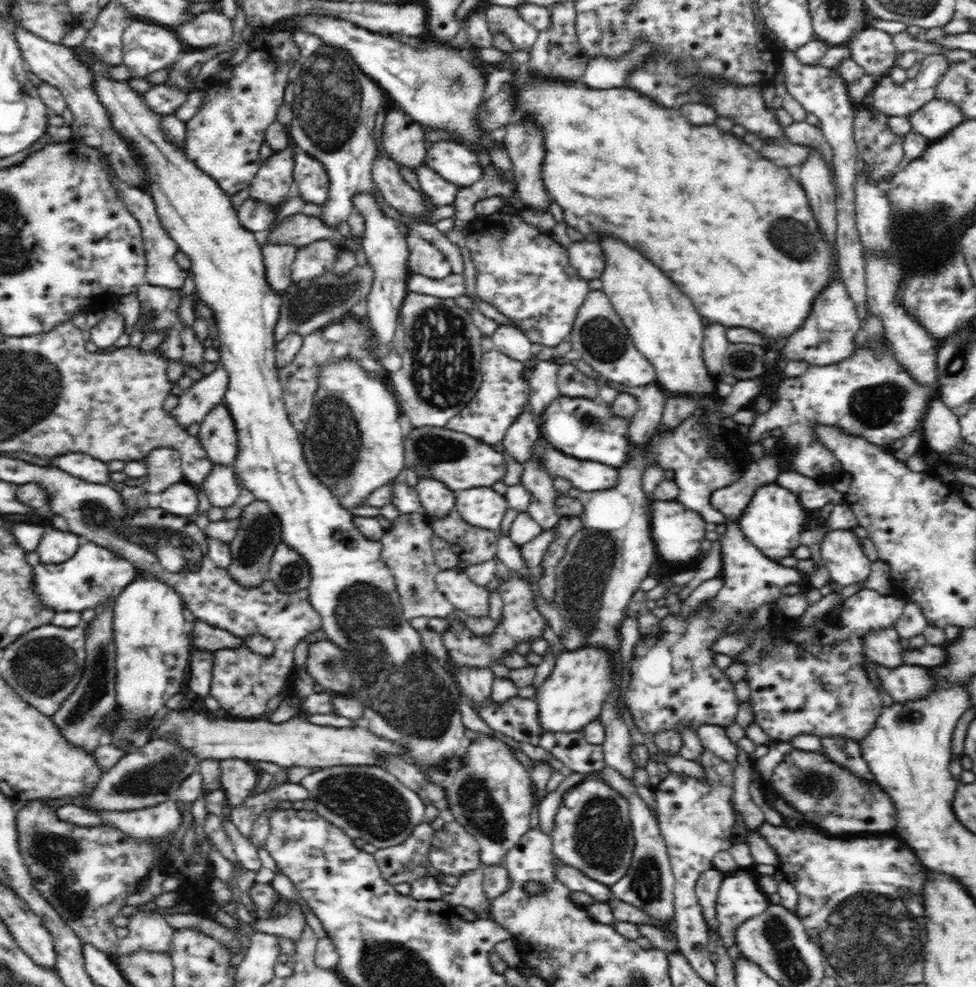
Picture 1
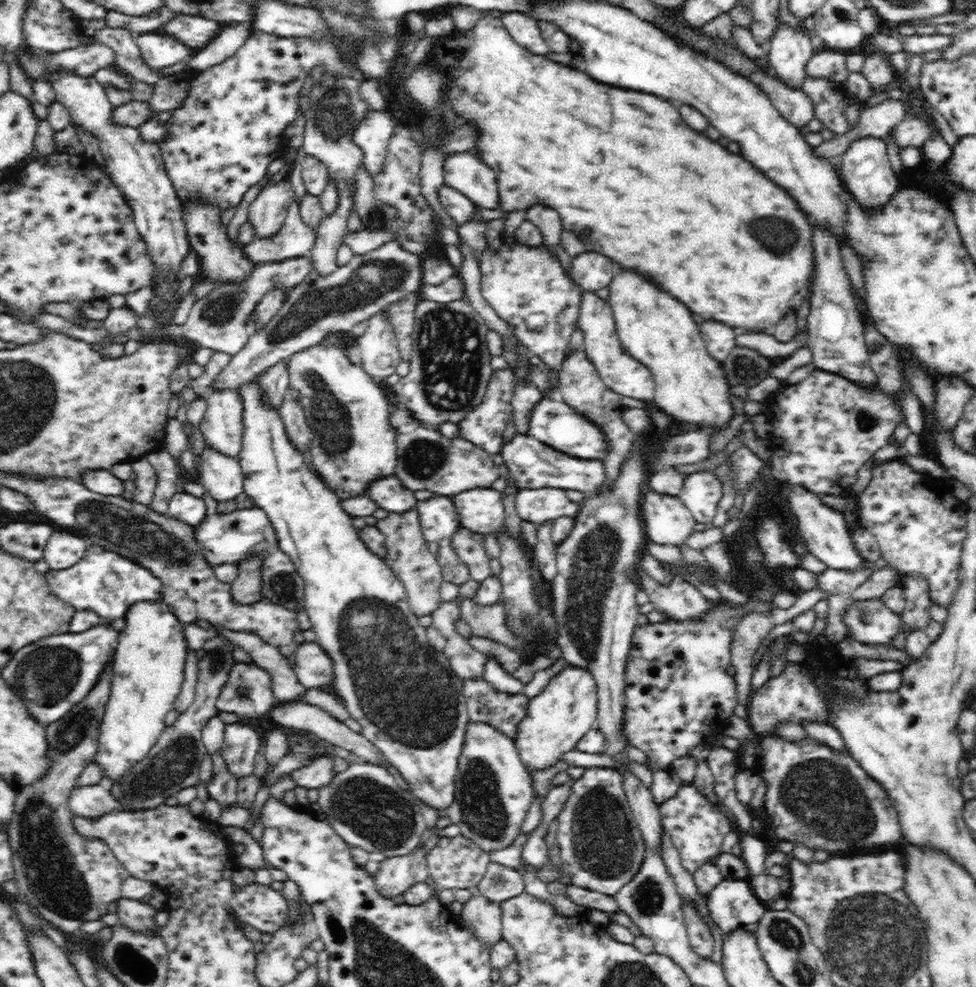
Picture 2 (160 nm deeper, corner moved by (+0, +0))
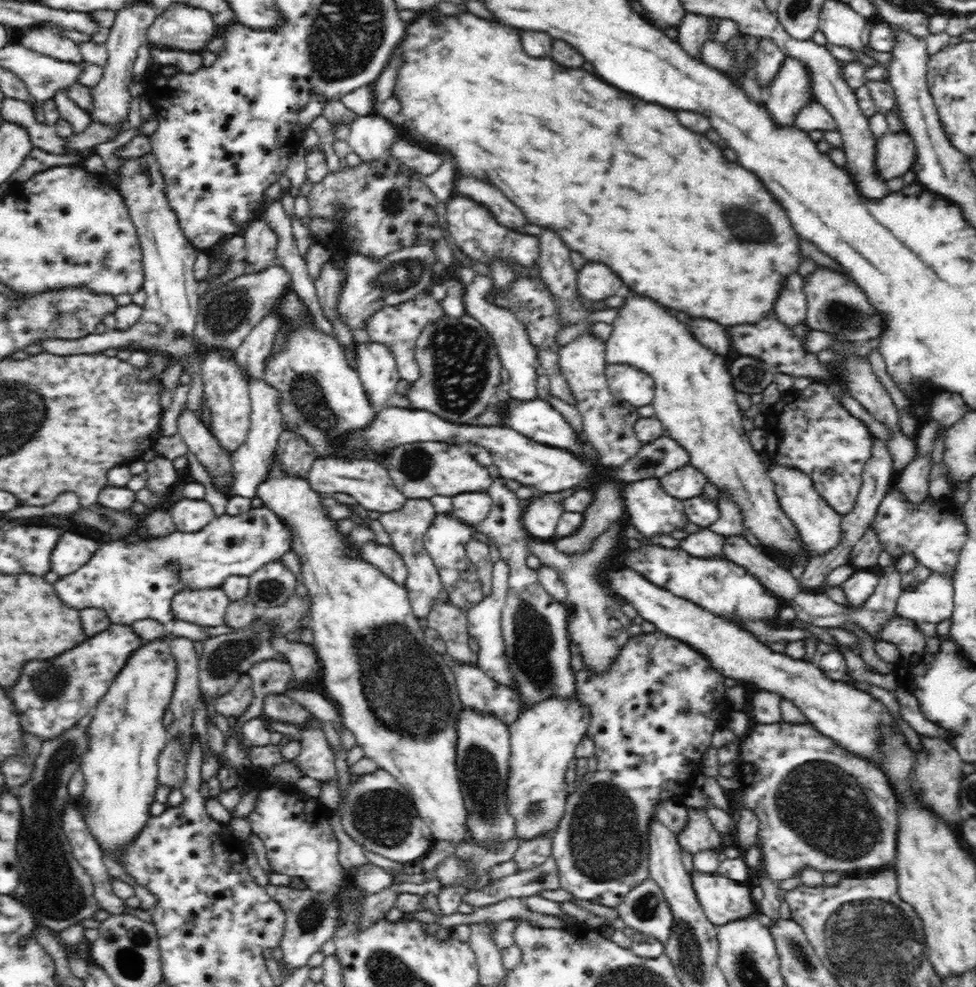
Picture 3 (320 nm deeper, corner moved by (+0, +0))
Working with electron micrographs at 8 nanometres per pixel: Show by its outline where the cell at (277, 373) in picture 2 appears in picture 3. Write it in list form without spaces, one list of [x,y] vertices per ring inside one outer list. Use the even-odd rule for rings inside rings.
[[[252,379],[249,382],[249,395],[251,400],[250,430],[246,442],[231,451],[230,465],[234,477],[231,491],[233,495],[254,499],[257,497],[257,486],[266,480],[270,466],[273,464],[277,452],[279,436],[282,428],[282,413],[278,409],[278,391],[274,391],[272,384],[264,379]]]

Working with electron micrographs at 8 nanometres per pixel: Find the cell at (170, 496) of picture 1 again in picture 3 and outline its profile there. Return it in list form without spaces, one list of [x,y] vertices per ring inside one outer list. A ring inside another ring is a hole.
[[[180,500],[171,509],[171,516],[179,532],[200,532],[202,528],[215,519],[210,504],[204,500]]]

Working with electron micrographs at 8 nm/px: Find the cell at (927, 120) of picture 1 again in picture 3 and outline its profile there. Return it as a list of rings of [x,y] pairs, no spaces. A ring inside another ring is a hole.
[[[906,130],[896,134],[886,134],[877,142],[874,173],[884,182],[901,178],[912,170],[916,157],[914,142]]]

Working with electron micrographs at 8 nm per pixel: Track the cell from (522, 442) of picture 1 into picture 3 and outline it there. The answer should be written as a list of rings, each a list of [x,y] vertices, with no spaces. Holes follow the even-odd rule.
[[[476,276],[474,282],[465,291],[465,312],[480,321],[490,336],[494,339],[501,366],[508,370],[509,374],[509,395],[514,400],[534,400],[536,399],[536,347],[533,346],[525,330],[524,324],[517,320],[512,312],[507,308],[500,308],[486,299],[485,292],[493,285],[493,278],[486,276]]]

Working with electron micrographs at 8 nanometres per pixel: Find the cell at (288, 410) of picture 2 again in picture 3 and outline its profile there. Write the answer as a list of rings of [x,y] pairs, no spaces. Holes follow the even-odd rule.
[[[284,429],[279,436],[276,456],[284,473],[306,478],[318,453],[304,437],[294,430]]]

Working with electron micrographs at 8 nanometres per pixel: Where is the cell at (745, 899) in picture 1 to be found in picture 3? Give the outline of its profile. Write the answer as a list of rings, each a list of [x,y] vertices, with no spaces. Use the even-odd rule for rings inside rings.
[[[694,869],[689,874],[704,914],[713,925],[743,919],[758,911],[758,904],[745,885],[718,872],[708,874]]]

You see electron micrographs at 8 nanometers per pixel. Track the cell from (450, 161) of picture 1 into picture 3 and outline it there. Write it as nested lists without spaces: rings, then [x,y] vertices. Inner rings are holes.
[[[458,172],[455,179],[455,190],[462,196],[470,197],[487,206],[494,218],[504,227],[511,231],[518,231],[518,233],[527,233],[525,227],[530,224],[529,220],[520,212],[520,208],[516,208],[498,188]]]

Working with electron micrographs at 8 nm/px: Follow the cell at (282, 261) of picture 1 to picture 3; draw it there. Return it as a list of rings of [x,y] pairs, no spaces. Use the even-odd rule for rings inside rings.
[[[270,310],[270,313],[251,328],[250,334],[232,354],[248,382],[266,377],[265,363],[272,355],[277,329],[281,324],[282,320],[278,314]]]

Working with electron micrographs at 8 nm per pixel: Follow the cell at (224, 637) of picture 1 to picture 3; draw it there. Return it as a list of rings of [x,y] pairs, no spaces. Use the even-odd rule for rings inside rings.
[[[271,659],[268,661],[255,664],[247,674],[250,676],[250,684],[252,685],[251,706],[244,711],[243,715],[237,717],[237,721],[232,726],[232,733],[238,740],[238,743],[246,755],[249,755],[251,748],[245,740],[242,725],[253,718],[260,717],[263,713],[263,700],[268,694],[284,693],[290,684],[294,682],[294,673],[292,667],[286,661]]]

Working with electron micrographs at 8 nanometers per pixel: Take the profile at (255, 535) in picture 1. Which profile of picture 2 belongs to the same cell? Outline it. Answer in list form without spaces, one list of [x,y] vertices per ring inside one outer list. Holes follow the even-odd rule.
[[[263,556],[250,558],[248,562],[240,564],[239,575],[231,586],[232,601],[238,605],[249,605],[261,601],[260,570],[263,566]]]

